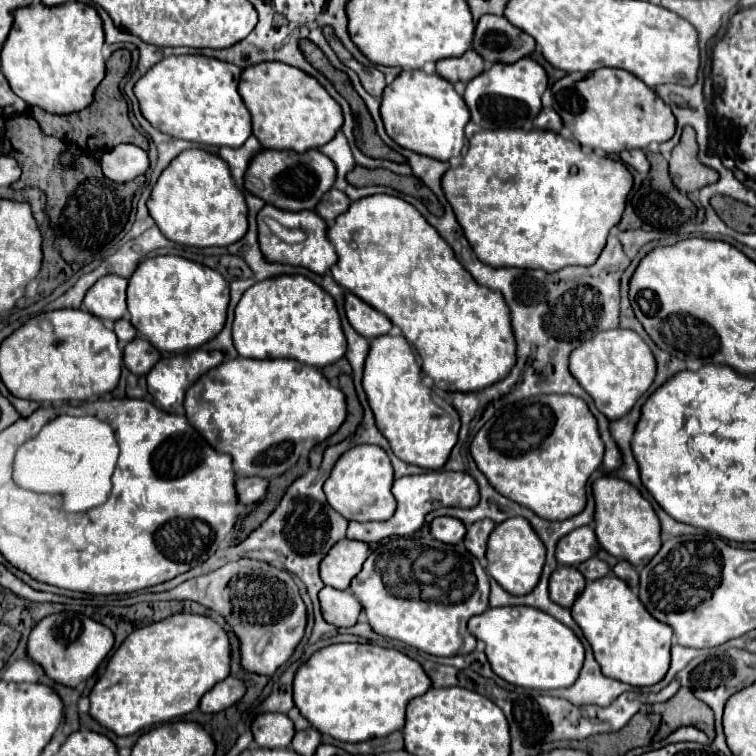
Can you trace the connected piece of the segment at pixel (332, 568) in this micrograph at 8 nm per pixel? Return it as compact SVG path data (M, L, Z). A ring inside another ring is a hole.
M338 540L320 562L320 578L324 584L346 590L350 580L360 572L370 546L356 540Z

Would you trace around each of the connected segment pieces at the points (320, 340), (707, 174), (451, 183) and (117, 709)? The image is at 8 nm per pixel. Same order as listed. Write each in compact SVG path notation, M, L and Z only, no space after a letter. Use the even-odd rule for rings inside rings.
M276 276L248 288L234 310L232 340L242 358L292 358L314 368L334 364L346 352L334 300L304 276Z
M684 126L680 142L670 156L670 178L676 184L676 188L686 194L696 192L702 186L708 186L718 180L716 170L696 160L696 152L698 152L696 132L690 126Z
M482 130L476 132L470 138L470 146L466 156L462 158L458 168L450 168L444 176L442 176L442 190L446 200L450 202L458 224L464 230L464 236L470 240L472 250L476 252L476 256L492 266L492 268L500 268L500 266L516 266L516 268L542 268L546 272L556 272L564 266L590 266L596 262L596 258L600 256L604 244L606 244L606 236L610 232L612 226L616 226L620 222L620 216L624 212L626 206L626 196L632 188L632 174L626 170L626 166L618 160L610 160L606 156L596 156L596 154L584 154L580 150L580 146L572 140L562 138L556 132L546 132L546 130Z
M174 614L160 622L148 624L140 630L134 630L120 648L112 654L104 674L98 678L96 686L90 692L90 716L98 720L104 728L116 736L130 736L144 728L152 728L162 722L170 722L178 716L192 712L204 692L212 688L220 678L228 676L230 664L230 642L224 630L206 616L196 614Z

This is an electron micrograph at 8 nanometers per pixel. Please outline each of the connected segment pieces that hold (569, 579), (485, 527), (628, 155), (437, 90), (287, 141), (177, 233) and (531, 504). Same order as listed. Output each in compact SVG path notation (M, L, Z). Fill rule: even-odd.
M560 566L550 576L550 584L548 584L550 600L564 608L570 608L578 598L578 594L584 590L584 586L586 586L586 580L576 568Z
M478 520L474 524L470 524L466 528L466 536L464 536L464 546L476 556L476 558L484 558L486 552L486 540L488 534L492 532L496 524L492 520Z
M624 150L624 152L620 152L620 160L622 160L624 164L632 166L632 168L634 168L636 172L640 172L640 174L646 174L648 168L650 168L644 150Z
M404 70L400 72L392 84L388 84L382 92L382 104L380 104L380 116L384 122L386 134L402 148L412 150L416 154L424 154L436 160L446 162L450 156L458 156L464 148L464 126L470 120L468 106L464 104L462 96L458 96L452 88L452 84L438 74L424 74L422 70Z
M264 62L244 68L238 92L252 116L252 136L256 136L264 148L294 152L320 148L334 138L344 120L338 102L316 78L282 62Z
M184 150L158 176L146 208L160 232L184 246L228 246L248 230L246 202L236 188L226 162L206 150Z
M550 394L532 396L496 412L496 416L490 418L474 436L470 444L470 454L478 470L502 496L514 500L520 506L530 508L536 516L544 520L566 520L584 510L586 480L600 466L604 444L598 434L596 418L590 414L582 398L570 394Z

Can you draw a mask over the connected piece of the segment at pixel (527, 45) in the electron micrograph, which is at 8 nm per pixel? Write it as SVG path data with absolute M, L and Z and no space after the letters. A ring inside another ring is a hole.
M492 14L478 20L472 40L472 50L476 50L488 66L496 62L508 64L526 58L530 56L534 46L536 44L528 34L514 28L504 16Z

